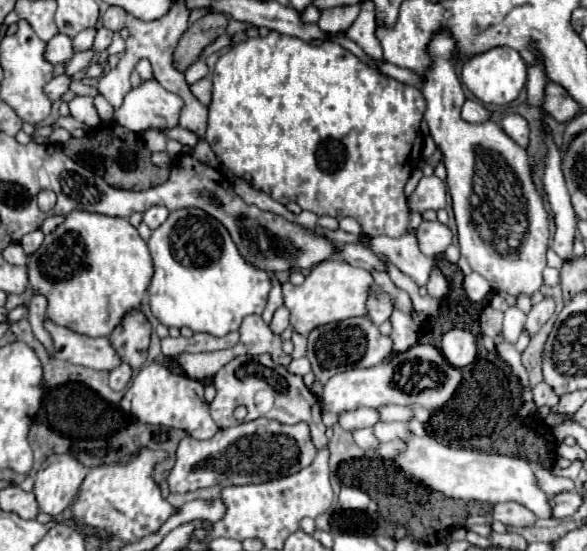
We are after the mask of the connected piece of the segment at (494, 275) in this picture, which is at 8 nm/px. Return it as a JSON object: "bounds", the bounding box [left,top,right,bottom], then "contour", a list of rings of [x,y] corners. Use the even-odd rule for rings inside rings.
{"bounds":[375,31,549,295],"contour":[[[447,31],[437,33],[427,51],[433,65],[425,73],[425,81],[387,61],[375,63],[381,73],[401,83],[415,85],[427,101],[425,121],[447,169],[447,187],[453,199],[461,255],[469,261],[473,271],[481,273],[491,283],[495,291],[503,291],[507,295],[531,295],[543,283],[545,251],[549,245],[549,213],[533,183],[529,155],[501,129],[499,123],[487,121],[477,125],[461,119],[459,111],[465,95],[455,73],[455,41],[451,35]]]}

